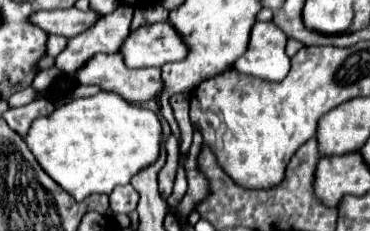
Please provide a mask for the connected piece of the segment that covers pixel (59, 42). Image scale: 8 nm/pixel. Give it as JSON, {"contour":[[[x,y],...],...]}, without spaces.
{"contour":[[[50,35],[48,41],[46,41],[46,55],[48,57],[56,57],[64,47],[66,47],[66,41],[64,37],[58,37],[58,35]]]}

